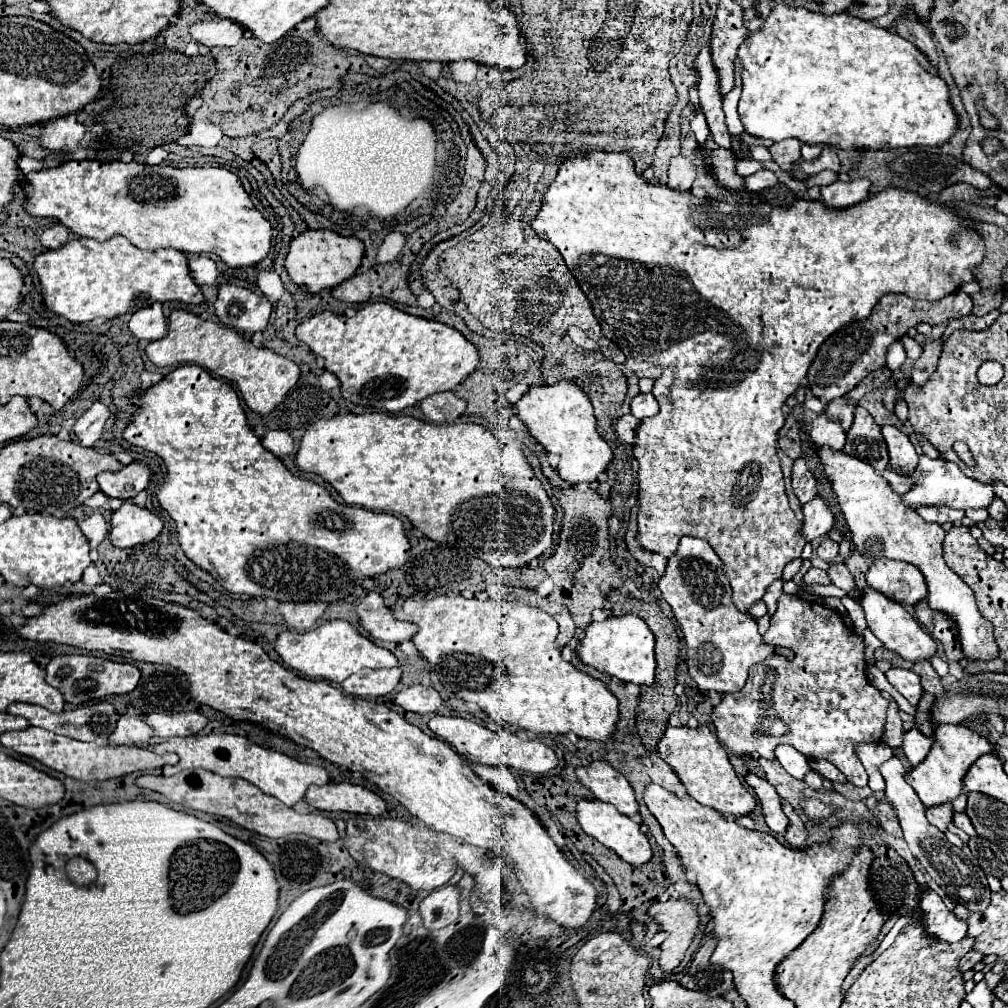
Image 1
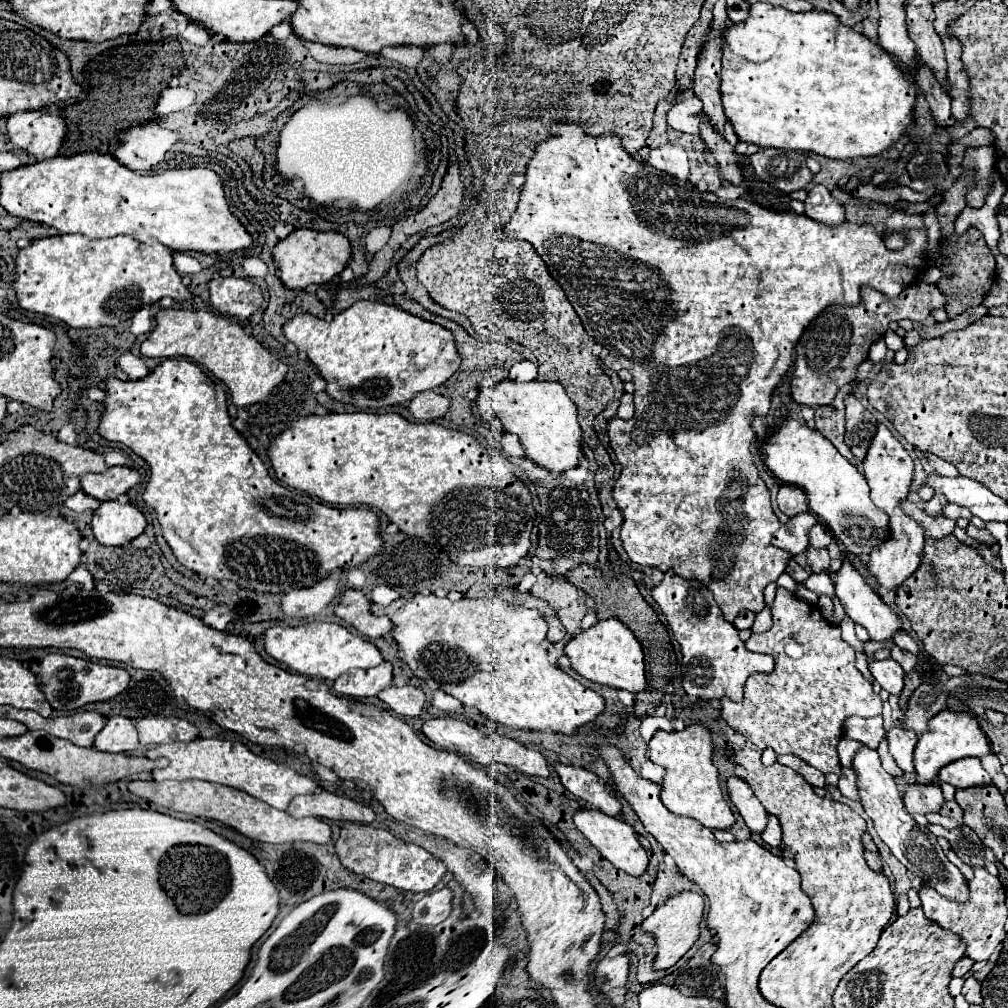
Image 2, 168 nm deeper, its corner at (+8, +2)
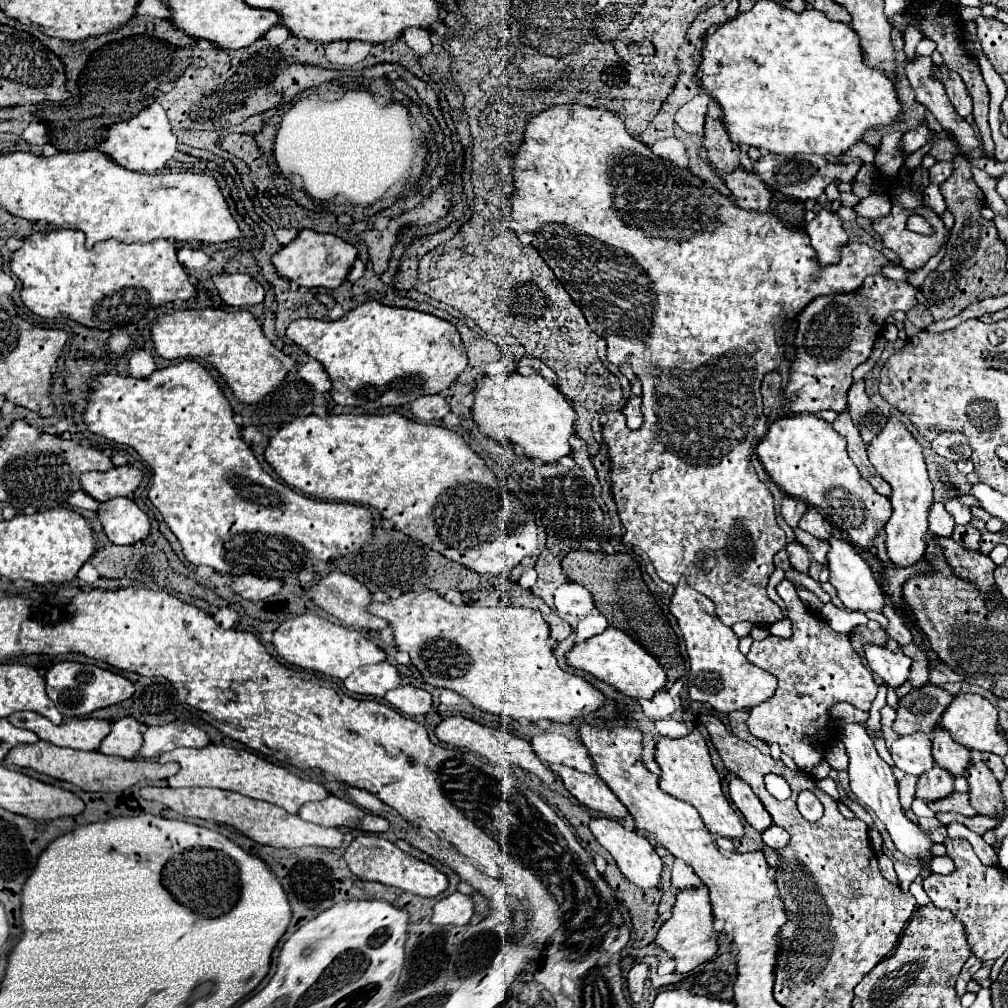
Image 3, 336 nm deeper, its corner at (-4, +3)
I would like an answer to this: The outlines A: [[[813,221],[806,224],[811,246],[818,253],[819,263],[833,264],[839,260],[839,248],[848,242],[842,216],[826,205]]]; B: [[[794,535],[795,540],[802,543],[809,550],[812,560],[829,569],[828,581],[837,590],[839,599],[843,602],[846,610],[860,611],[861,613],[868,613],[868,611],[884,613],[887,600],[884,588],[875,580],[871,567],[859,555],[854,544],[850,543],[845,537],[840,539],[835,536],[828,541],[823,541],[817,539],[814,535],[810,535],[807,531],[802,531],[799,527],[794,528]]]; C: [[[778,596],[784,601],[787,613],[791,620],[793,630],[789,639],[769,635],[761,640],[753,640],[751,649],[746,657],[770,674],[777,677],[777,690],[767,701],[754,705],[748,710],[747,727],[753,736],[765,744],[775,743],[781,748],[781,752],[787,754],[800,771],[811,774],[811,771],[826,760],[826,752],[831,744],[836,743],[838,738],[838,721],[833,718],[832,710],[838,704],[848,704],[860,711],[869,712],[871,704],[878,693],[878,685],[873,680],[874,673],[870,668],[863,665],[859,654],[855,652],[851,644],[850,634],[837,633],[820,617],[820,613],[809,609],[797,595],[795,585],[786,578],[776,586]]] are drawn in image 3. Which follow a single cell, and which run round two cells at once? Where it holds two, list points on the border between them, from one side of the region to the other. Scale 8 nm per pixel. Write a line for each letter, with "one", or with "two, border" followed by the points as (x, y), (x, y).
A: one
B: two, border (828, 541), (829, 549), (825, 566)
C: one

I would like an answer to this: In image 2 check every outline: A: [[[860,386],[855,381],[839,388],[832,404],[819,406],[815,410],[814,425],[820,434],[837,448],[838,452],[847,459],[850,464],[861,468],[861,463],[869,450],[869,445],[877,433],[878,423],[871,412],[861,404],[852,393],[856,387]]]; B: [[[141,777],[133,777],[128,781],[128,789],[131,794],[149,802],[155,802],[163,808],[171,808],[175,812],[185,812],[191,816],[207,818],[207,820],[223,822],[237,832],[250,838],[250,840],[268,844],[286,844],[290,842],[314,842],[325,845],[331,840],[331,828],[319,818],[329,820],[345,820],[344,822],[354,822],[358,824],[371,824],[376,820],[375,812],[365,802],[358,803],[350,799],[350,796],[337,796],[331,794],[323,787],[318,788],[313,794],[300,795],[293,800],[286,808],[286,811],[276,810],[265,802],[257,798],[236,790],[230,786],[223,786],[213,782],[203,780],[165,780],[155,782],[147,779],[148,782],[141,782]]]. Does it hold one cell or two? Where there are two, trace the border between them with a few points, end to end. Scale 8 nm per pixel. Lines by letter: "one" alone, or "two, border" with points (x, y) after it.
A: two, border (851, 393), (844, 398), (845, 430), (843, 440), (860, 463)
B: two, border (285, 811), (295, 817), (311, 816), (318, 818)

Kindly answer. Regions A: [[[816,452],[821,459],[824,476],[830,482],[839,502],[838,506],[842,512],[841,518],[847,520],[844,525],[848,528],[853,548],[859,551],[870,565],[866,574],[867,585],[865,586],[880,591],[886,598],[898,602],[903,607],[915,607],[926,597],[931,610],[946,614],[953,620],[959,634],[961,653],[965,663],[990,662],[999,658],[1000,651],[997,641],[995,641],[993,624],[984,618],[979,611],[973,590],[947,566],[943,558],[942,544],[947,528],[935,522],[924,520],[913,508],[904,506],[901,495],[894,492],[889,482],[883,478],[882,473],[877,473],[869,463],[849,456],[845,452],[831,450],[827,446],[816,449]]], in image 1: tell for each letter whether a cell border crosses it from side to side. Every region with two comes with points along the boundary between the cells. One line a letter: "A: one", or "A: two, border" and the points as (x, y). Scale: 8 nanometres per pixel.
A: two, border (870, 565), (879, 557), (912, 563), (925, 580), (926, 596)

